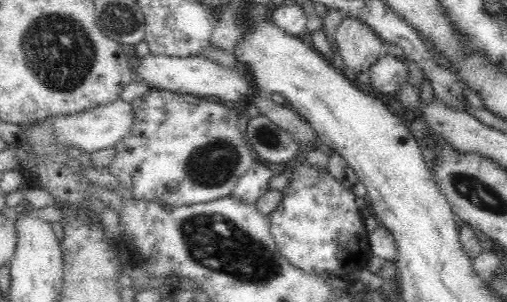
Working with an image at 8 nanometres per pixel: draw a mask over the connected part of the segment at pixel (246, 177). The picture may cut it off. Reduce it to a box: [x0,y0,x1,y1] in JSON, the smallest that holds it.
[230,162,274,205]

